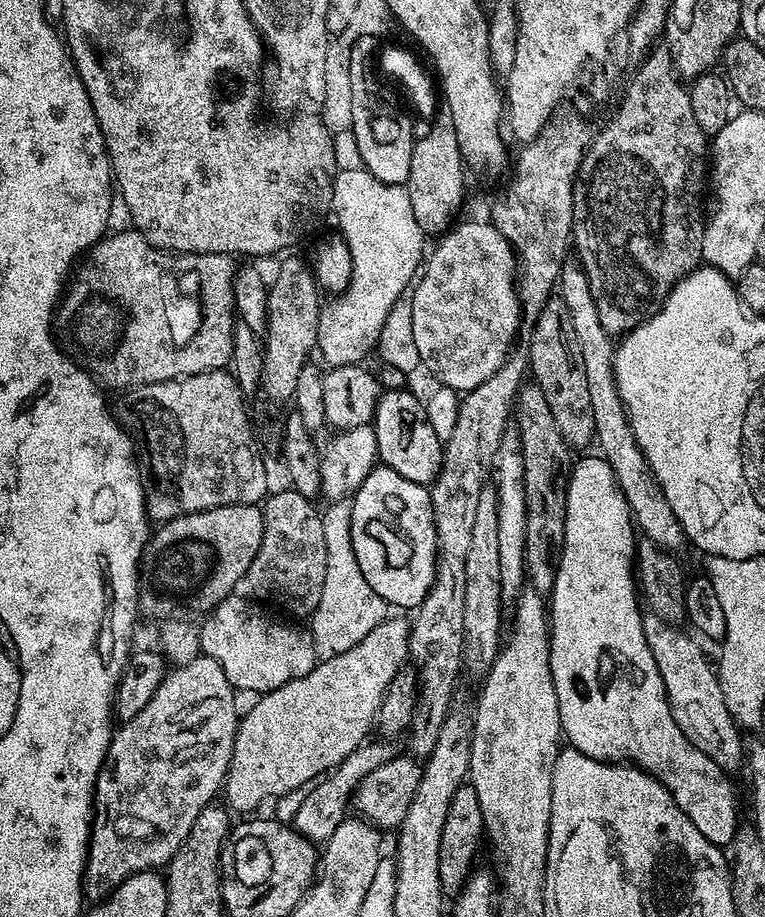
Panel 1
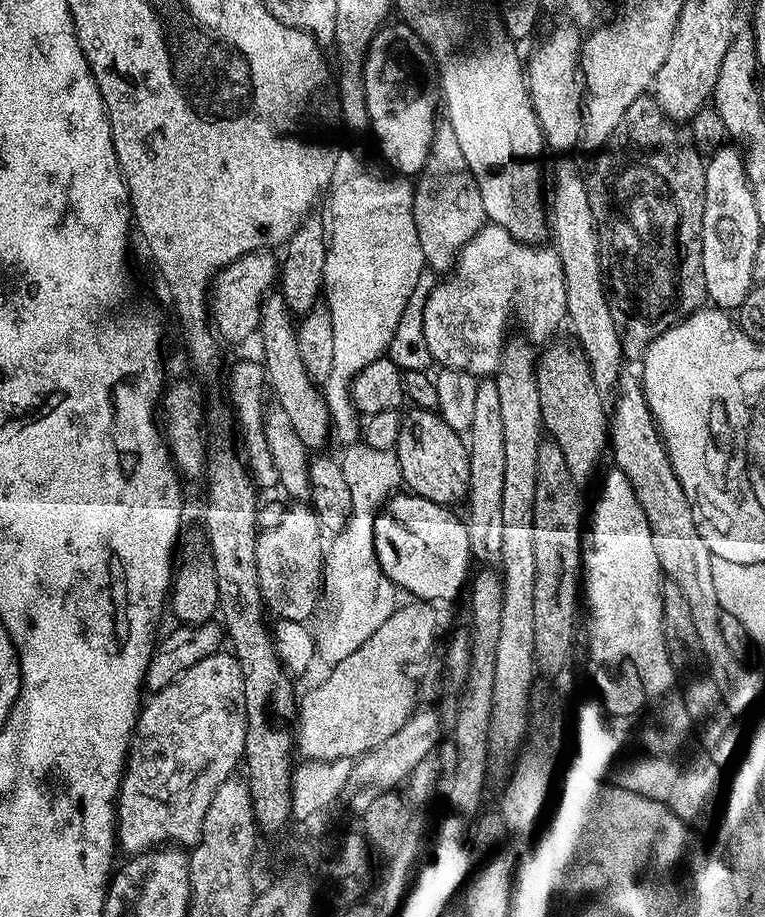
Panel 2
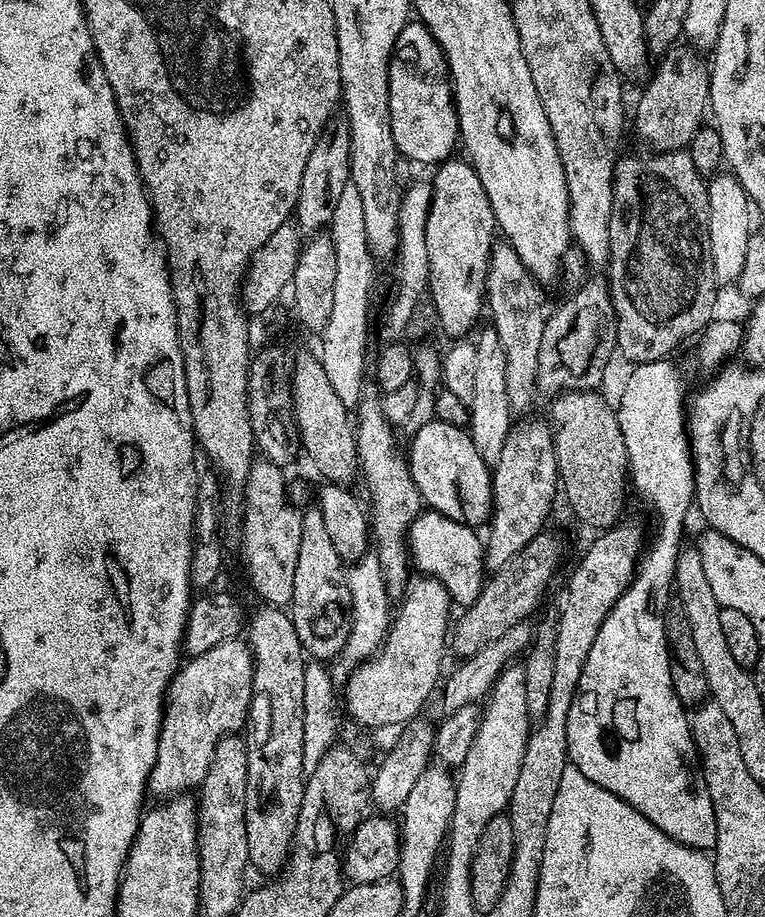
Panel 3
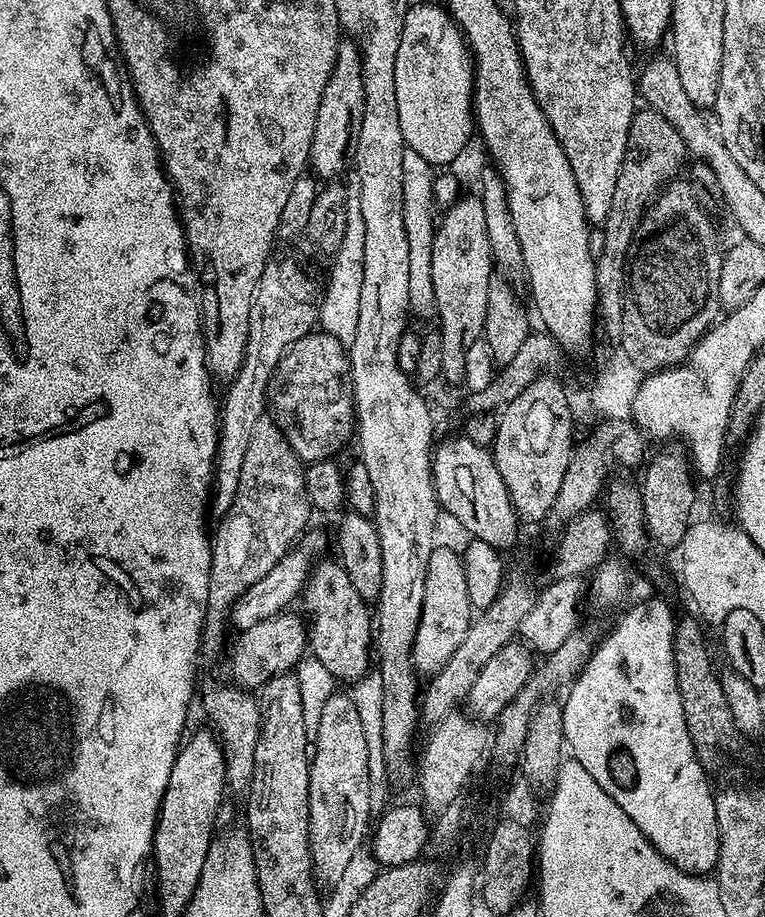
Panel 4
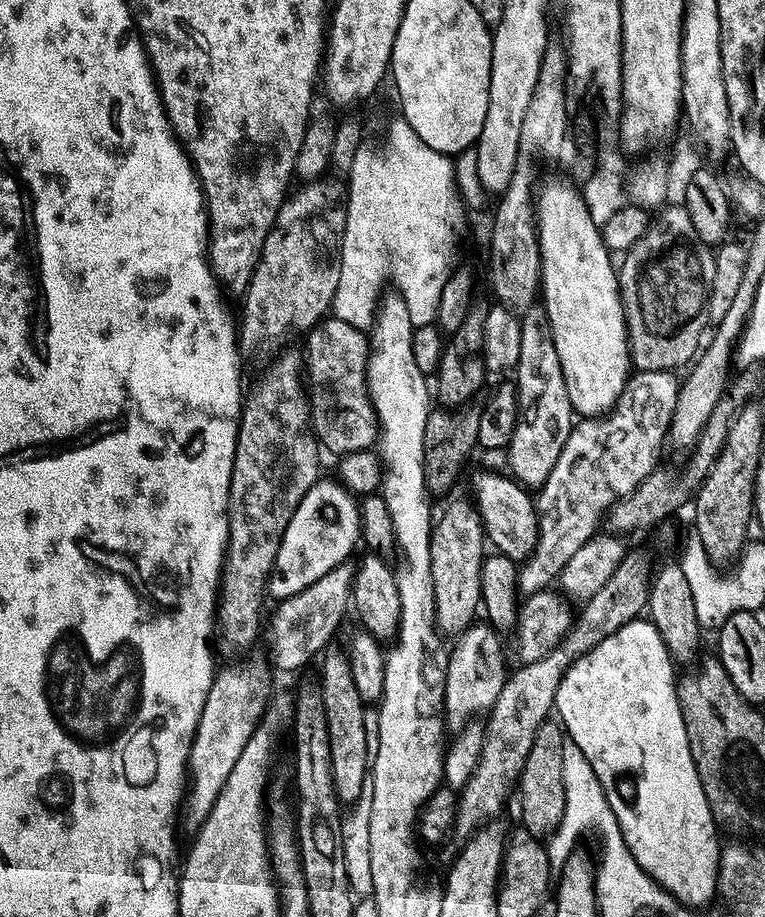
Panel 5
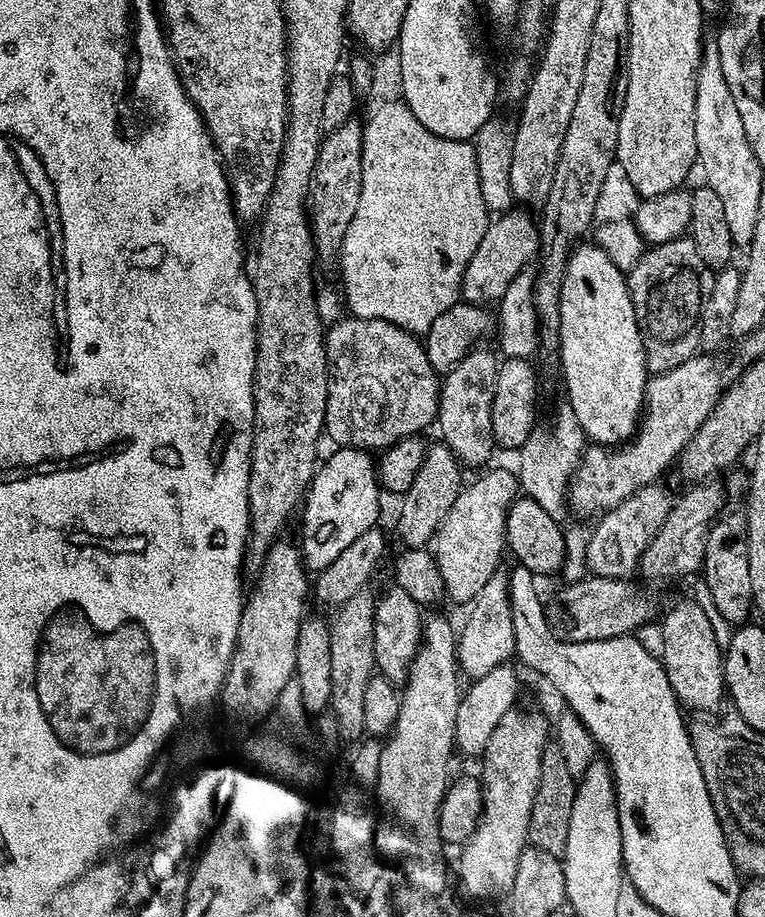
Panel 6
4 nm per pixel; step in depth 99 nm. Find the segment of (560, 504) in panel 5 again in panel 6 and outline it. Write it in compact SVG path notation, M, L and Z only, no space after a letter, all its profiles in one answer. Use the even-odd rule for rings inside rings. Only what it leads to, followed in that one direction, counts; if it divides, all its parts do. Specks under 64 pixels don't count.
M697 354L682 362L682 366L657 372L649 379L640 422L631 440L619 446L592 444L585 447L566 493L567 503L572 503L578 513L607 512L642 486L659 481L660 474L677 461L680 452L714 410L725 388L742 371L741 365L728 360L711 360L708 356L711 355Z

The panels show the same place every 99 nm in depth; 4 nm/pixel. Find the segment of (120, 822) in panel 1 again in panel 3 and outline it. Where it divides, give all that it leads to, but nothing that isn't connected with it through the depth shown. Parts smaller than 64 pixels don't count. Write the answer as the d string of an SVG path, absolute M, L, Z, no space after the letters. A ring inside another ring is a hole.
M243 639L218 642L218 646L210 646L206 654L198 654L187 662L189 664L185 663L177 671L168 686L164 720L160 723L158 734L156 764L148 776L148 792L160 796L156 798L167 798L199 789L200 783L206 778L206 770L210 770L214 746L218 746L223 736L239 733L245 727L248 707L252 704L252 649Z

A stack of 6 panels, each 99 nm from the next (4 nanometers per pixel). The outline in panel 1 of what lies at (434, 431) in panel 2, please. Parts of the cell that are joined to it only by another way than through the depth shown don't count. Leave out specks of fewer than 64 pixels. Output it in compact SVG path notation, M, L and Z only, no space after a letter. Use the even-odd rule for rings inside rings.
M411 390L385 391L376 407L374 427L377 450L383 467L392 468L402 478L415 484L431 485L444 460L444 444L434 434L434 426L426 418L424 404Z

